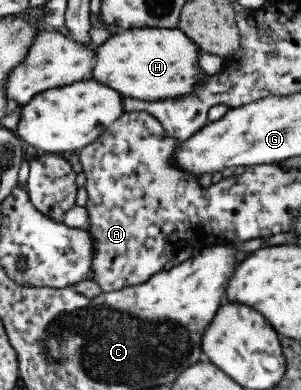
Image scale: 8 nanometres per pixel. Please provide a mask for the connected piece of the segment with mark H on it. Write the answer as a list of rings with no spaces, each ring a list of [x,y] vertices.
[[[177,28],[115,30],[94,51],[91,77],[95,83],[105,83],[121,95],[139,101],[153,102],[191,94],[206,77],[205,70],[197,67],[197,57],[203,54]]]

